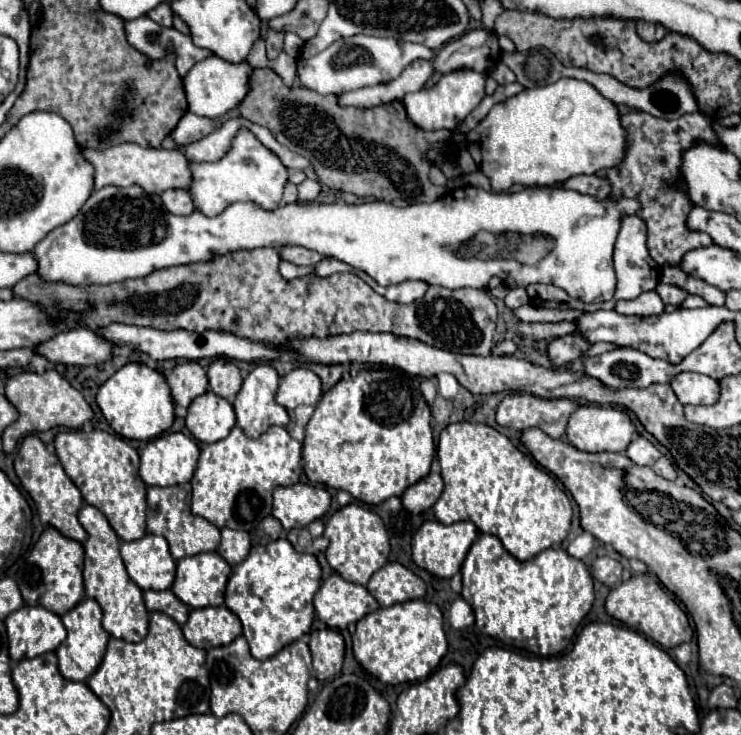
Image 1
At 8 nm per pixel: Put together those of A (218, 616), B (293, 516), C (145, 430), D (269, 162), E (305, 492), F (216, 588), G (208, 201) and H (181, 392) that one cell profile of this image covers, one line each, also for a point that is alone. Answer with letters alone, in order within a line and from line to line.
A
B E
C
D G
F
H

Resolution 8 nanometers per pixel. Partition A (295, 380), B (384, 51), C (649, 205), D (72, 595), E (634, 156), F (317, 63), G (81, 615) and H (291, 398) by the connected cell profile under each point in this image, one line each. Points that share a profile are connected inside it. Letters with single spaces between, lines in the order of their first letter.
A H
B F
C E
D
G

